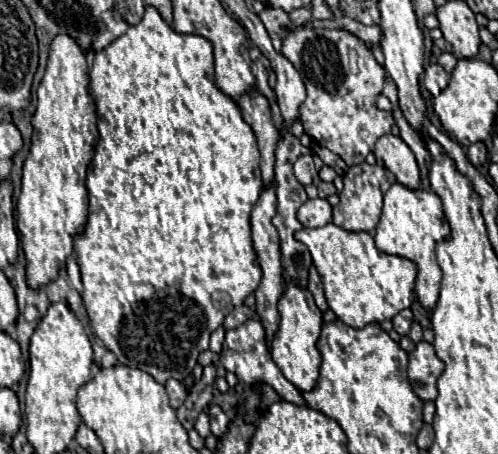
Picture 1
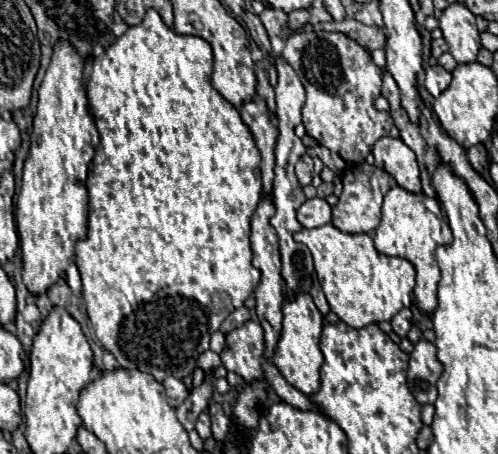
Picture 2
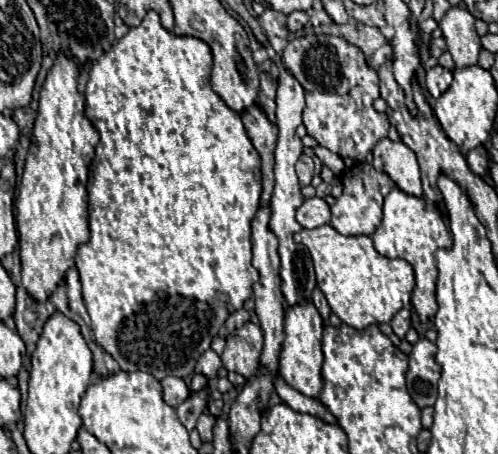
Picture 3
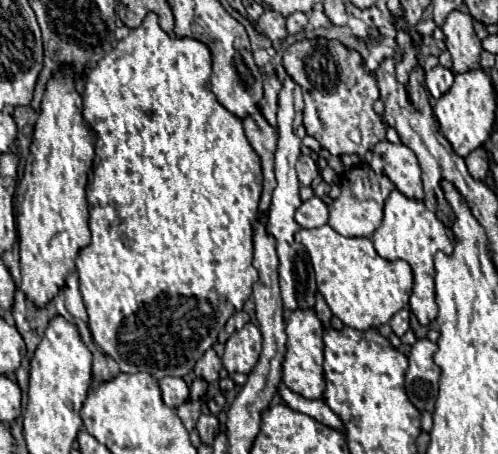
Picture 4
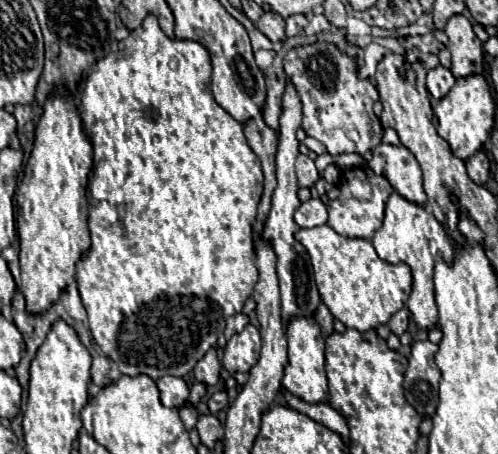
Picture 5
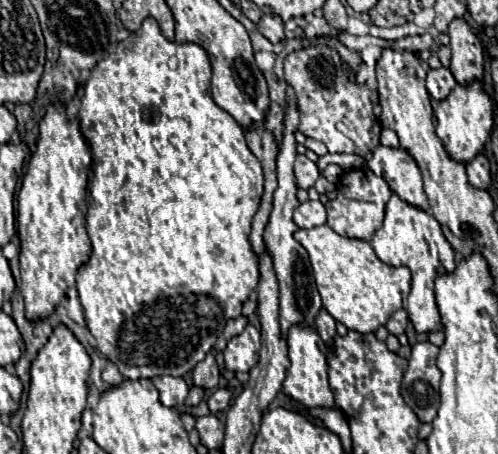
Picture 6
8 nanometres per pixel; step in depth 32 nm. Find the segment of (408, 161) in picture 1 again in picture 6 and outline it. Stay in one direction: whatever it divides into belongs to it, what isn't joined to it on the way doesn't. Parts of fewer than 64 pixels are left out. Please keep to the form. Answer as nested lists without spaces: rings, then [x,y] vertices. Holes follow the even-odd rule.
[[[378,146],[372,160],[368,162],[368,168],[376,176],[382,176],[388,182],[390,190],[404,202],[420,210],[428,210],[428,198],[422,190],[420,170],[416,168],[416,162],[412,160],[412,156],[408,156],[408,152],[404,152],[402,148]]]

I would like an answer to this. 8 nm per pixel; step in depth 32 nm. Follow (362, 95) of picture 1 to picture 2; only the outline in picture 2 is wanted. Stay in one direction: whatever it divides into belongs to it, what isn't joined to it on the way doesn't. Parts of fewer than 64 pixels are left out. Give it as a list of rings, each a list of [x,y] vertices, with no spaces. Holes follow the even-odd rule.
[[[300,32],[288,38],[282,58],[294,68],[306,88],[306,104],[302,108],[306,134],[344,160],[364,162],[378,138],[389,134],[393,126],[388,112],[374,108],[374,100],[380,96],[382,74],[370,54],[344,34]]]

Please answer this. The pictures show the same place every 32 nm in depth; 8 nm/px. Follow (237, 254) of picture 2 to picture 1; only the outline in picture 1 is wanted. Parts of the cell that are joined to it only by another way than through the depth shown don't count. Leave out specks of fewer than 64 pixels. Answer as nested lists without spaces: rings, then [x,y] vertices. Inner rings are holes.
[[[148,6],[146,8],[146,14],[142,18],[140,24],[136,26],[130,26],[126,30],[126,34],[122,34],[120,38],[116,38],[110,46],[106,46],[102,52],[96,54],[94,58],[94,66],[92,66],[92,72],[90,72],[90,96],[94,98],[96,102],[96,110],[98,110],[98,116],[100,116],[100,122],[98,122],[98,132],[100,132],[100,142],[96,146],[96,156],[89,166],[86,176],[86,188],[88,190],[88,196],[90,196],[90,208],[88,208],[88,222],[86,222],[86,228],[84,228],[84,234],[76,236],[74,240],[74,252],[76,252],[76,260],[78,260],[78,266],[80,266],[80,274],[82,274],[82,284],[84,284],[84,290],[82,290],[82,298],[84,298],[84,306],[86,306],[86,312],[88,312],[88,318],[90,318],[90,324],[94,328],[94,334],[104,342],[104,346],[116,354],[118,362],[122,366],[128,366],[128,368],[138,368],[138,370],[144,370],[148,374],[152,374],[156,378],[156,382],[164,384],[168,378],[176,378],[176,380],[184,380],[186,376],[192,374],[194,366],[196,366],[196,360],[198,360],[198,354],[208,350],[208,342],[210,342],[210,334],[222,326],[224,318],[238,306],[244,304],[246,296],[250,296],[254,292],[254,282],[256,286],[260,284],[260,268],[256,265],[256,254],[254,254],[254,248],[252,248],[252,238],[250,238],[250,212],[254,208],[254,204],[258,202],[260,198],[260,192],[262,192],[262,178],[260,178],[260,152],[256,148],[256,138],[254,138],[254,132],[252,128],[248,128],[248,124],[244,124],[242,116],[240,116],[240,108],[236,104],[232,104],[232,100],[228,100],[228,96],[224,96],[216,86],[214,86],[214,56],[212,56],[212,44],[208,40],[204,40],[202,36],[194,36],[194,34],[178,34],[174,32],[164,20],[162,16],[158,14],[156,8]]]

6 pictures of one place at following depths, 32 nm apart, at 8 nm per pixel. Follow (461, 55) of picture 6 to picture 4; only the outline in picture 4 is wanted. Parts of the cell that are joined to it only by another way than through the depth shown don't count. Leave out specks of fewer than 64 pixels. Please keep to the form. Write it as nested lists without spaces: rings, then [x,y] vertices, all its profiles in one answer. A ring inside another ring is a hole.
[[[452,12],[442,30],[446,34],[446,48],[452,54],[454,74],[480,70],[482,42],[472,28],[472,18],[466,12]]]

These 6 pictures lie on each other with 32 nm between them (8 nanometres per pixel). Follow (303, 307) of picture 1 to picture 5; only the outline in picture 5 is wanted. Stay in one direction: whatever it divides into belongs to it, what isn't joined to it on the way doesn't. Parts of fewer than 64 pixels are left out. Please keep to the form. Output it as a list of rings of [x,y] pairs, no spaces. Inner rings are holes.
[[[296,318],[290,320],[286,328],[288,336],[288,366],[284,368],[284,380],[282,386],[296,398],[300,398],[306,404],[330,404],[330,392],[328,392],[328,378],[324,372],[324,350],[326,342],[320,336],[320,328],[314,318]]]

